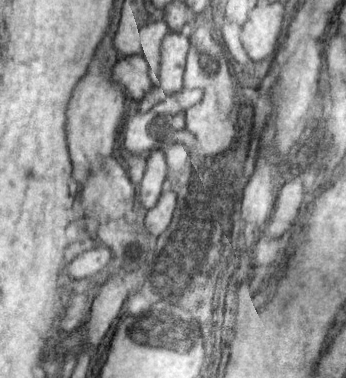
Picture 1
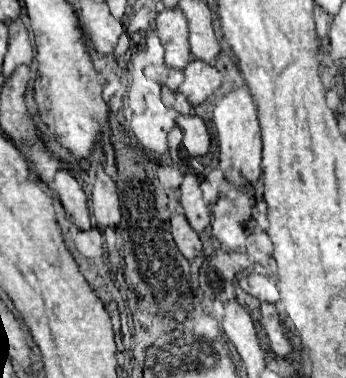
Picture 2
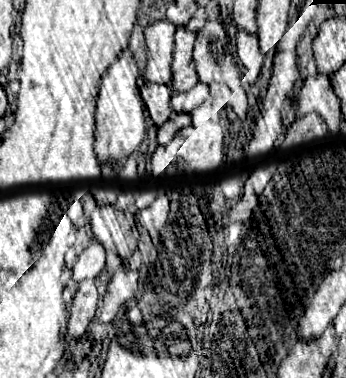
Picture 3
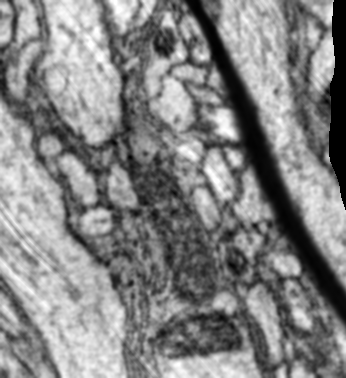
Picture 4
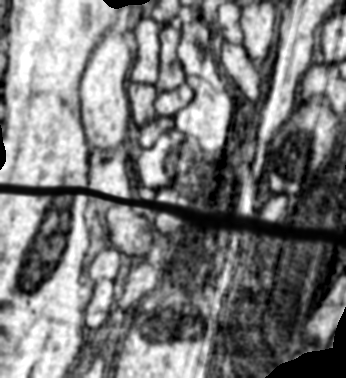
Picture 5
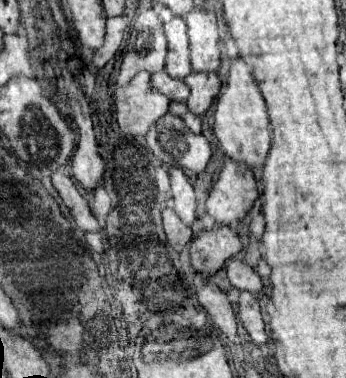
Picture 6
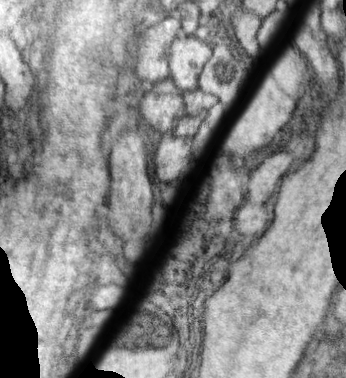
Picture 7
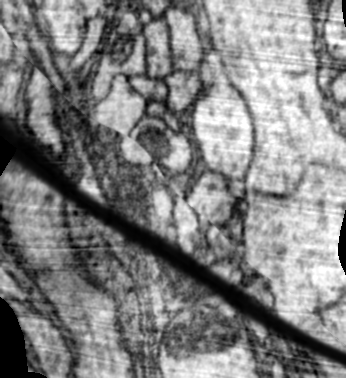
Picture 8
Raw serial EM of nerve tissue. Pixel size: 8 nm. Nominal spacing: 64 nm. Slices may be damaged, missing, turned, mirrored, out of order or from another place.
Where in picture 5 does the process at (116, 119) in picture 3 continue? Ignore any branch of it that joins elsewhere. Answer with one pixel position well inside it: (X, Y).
(105, 108)

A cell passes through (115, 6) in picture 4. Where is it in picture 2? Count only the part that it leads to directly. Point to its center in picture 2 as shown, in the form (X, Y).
(106, 29)

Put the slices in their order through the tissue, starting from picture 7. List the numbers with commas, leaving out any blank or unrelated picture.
7, 4, 2, 1, 8, 6, 3, 5

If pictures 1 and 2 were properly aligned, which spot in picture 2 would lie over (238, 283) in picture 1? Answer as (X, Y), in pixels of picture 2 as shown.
(107, 307)

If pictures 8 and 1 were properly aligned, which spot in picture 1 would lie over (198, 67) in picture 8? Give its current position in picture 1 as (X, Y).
(119, 51)

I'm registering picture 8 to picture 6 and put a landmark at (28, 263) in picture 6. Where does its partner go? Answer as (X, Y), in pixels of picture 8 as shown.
(48, 263)

